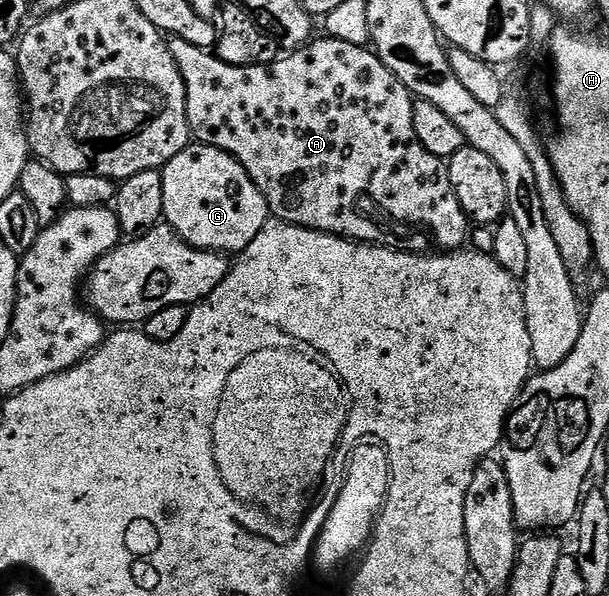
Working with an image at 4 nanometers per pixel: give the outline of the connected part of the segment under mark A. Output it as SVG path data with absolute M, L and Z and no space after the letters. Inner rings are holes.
M172 36L167 39L170 52L180 69L182 80L186 84L186 112L188 113L188 127L192 129L192 138L197 143L213 146L231 154L242 168L254 180L254 184L262 192L266 200L271 217L281 222L289 222L302 228L320 230L324 234L336 234L340 228L344 228L344 238L350 238L361 244L375 244L388 246L392 250L407 250L409 252L428 252L435 248L440 252L459 250L469 241L470 220L465 216L463 208L458 204L458 196L454 196L454 188L450 184L448 167L445 159L434 156L422 148L422 140L418 140L418 132L414 132L414 108L412 107L414 95L382 64L382 60L368 46L350 44L345 40L331 38L329 36L313 37L308 45L301 46L293 54L277 58L275 62L241 66L235 61L223 62L213 51L203 50L186 40ZM360 190L374 192L376 202L380 204L382 212L386 214L386 226L380 228L380 232L372 232L370 236L370 224L364 220L352 216L350 206L352 200L358 196Z

